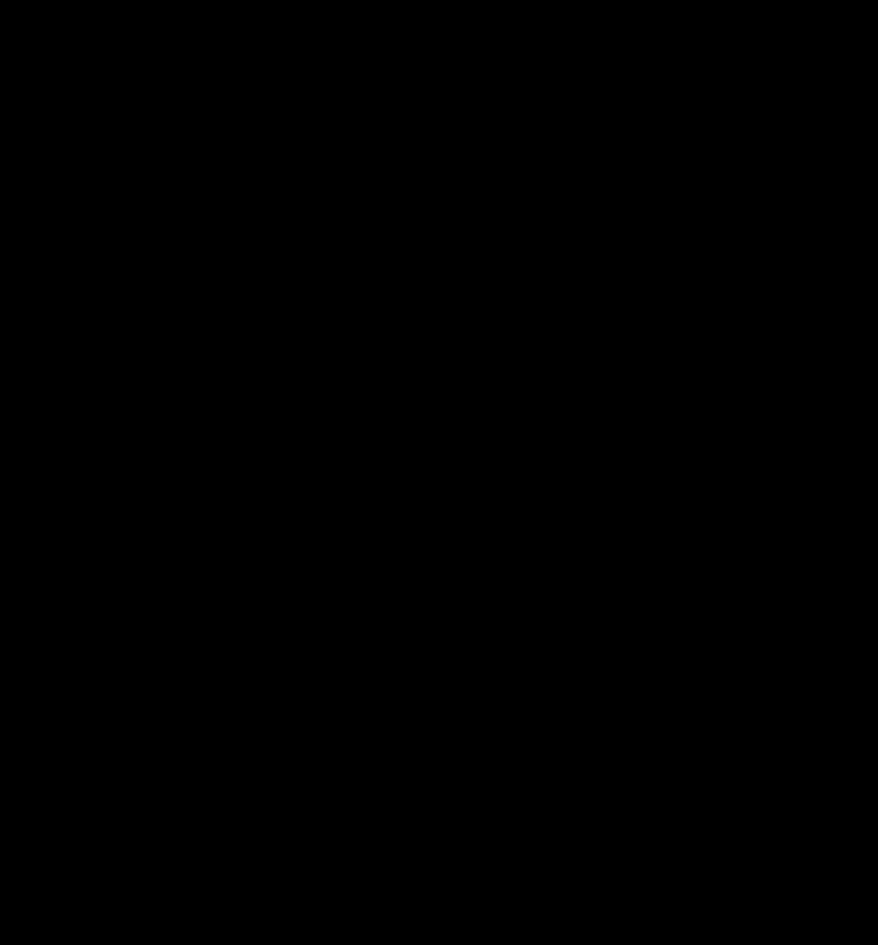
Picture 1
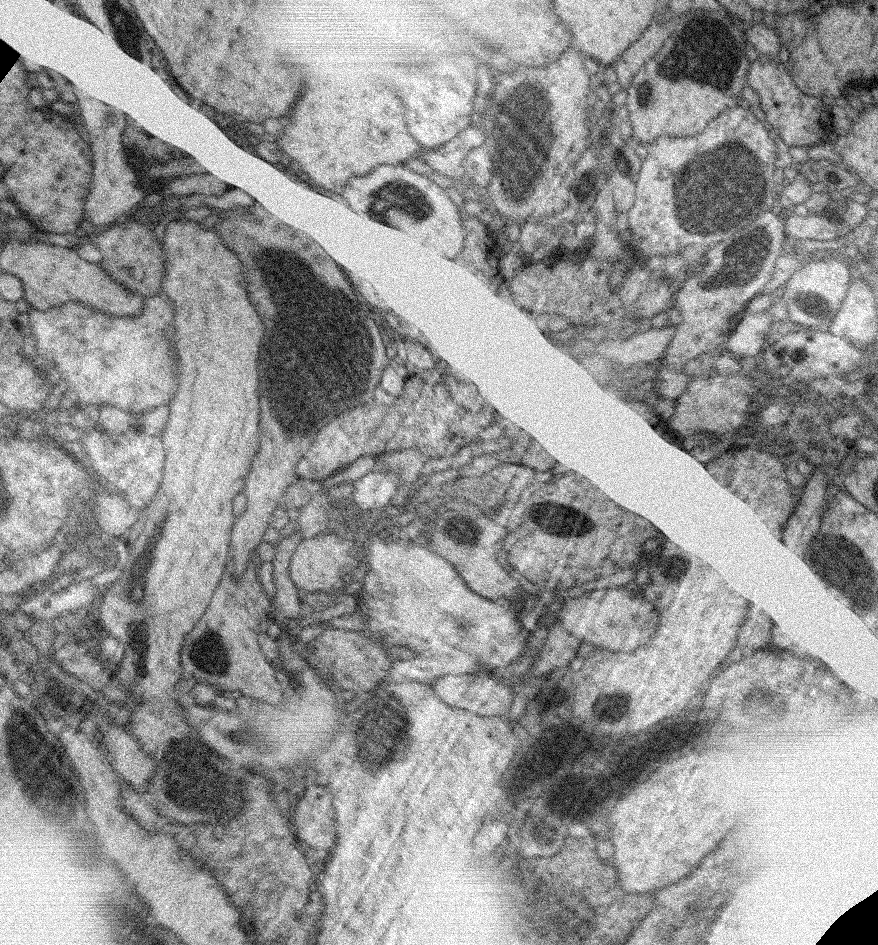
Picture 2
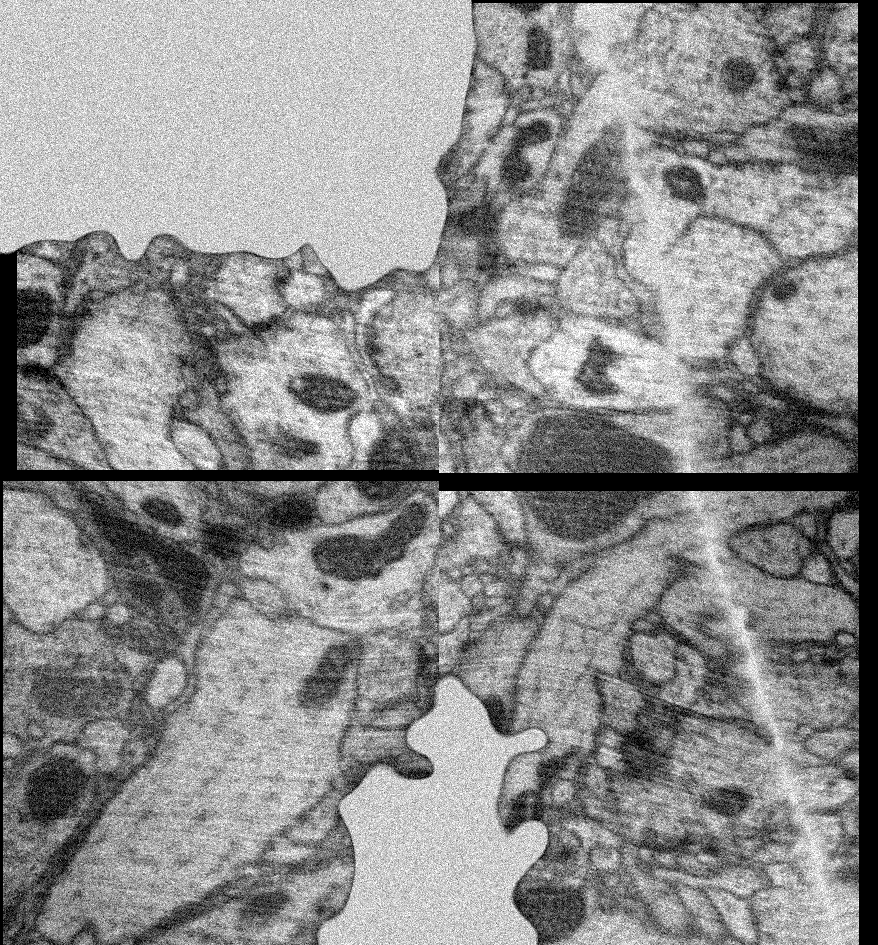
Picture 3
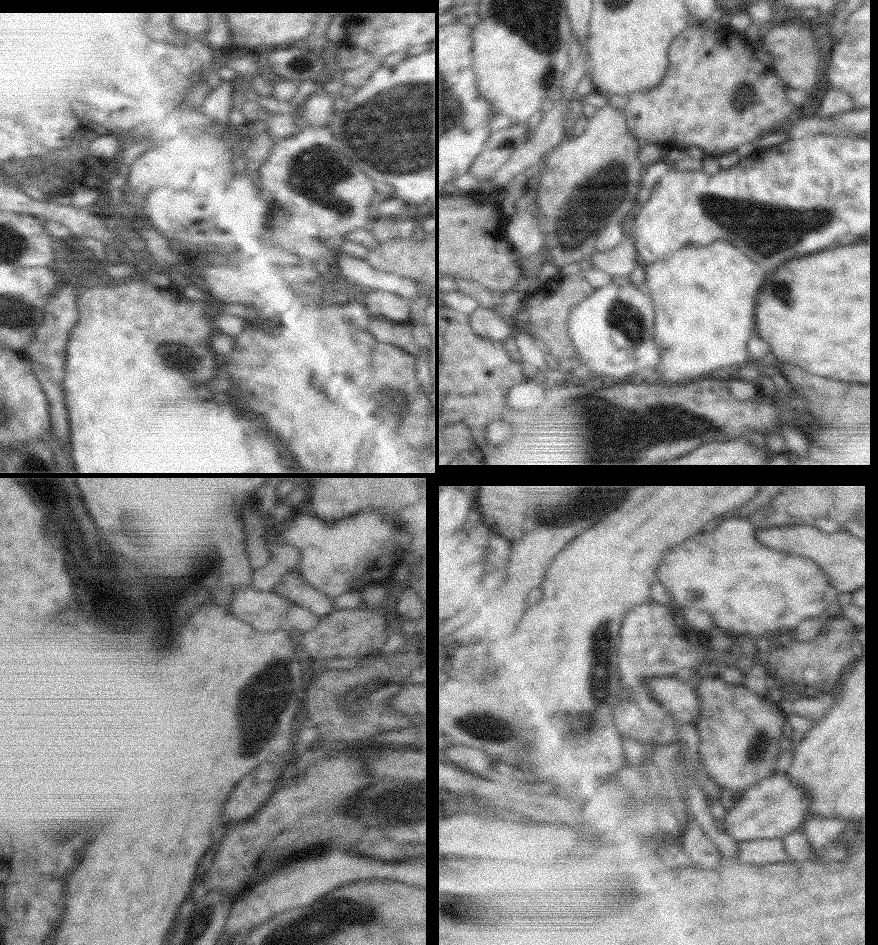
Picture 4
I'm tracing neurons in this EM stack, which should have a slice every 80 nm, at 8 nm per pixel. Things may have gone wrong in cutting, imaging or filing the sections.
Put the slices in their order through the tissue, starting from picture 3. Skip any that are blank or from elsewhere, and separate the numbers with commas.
3, 2, 4

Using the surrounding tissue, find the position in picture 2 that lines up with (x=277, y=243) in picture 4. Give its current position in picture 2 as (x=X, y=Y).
(x=711, y=345)

